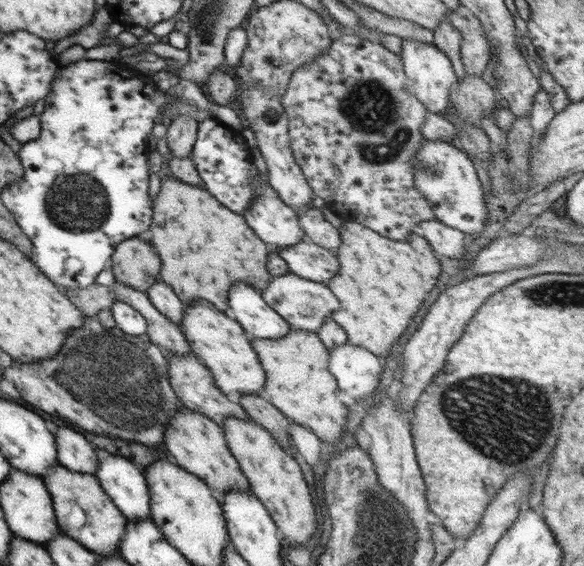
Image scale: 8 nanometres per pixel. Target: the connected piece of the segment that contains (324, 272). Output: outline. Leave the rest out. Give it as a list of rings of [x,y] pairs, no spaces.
[[[310,240],[278,250],[289,271],[300,278],[322,282],[328,286],[331,278],[339,274],[337,255]]]

